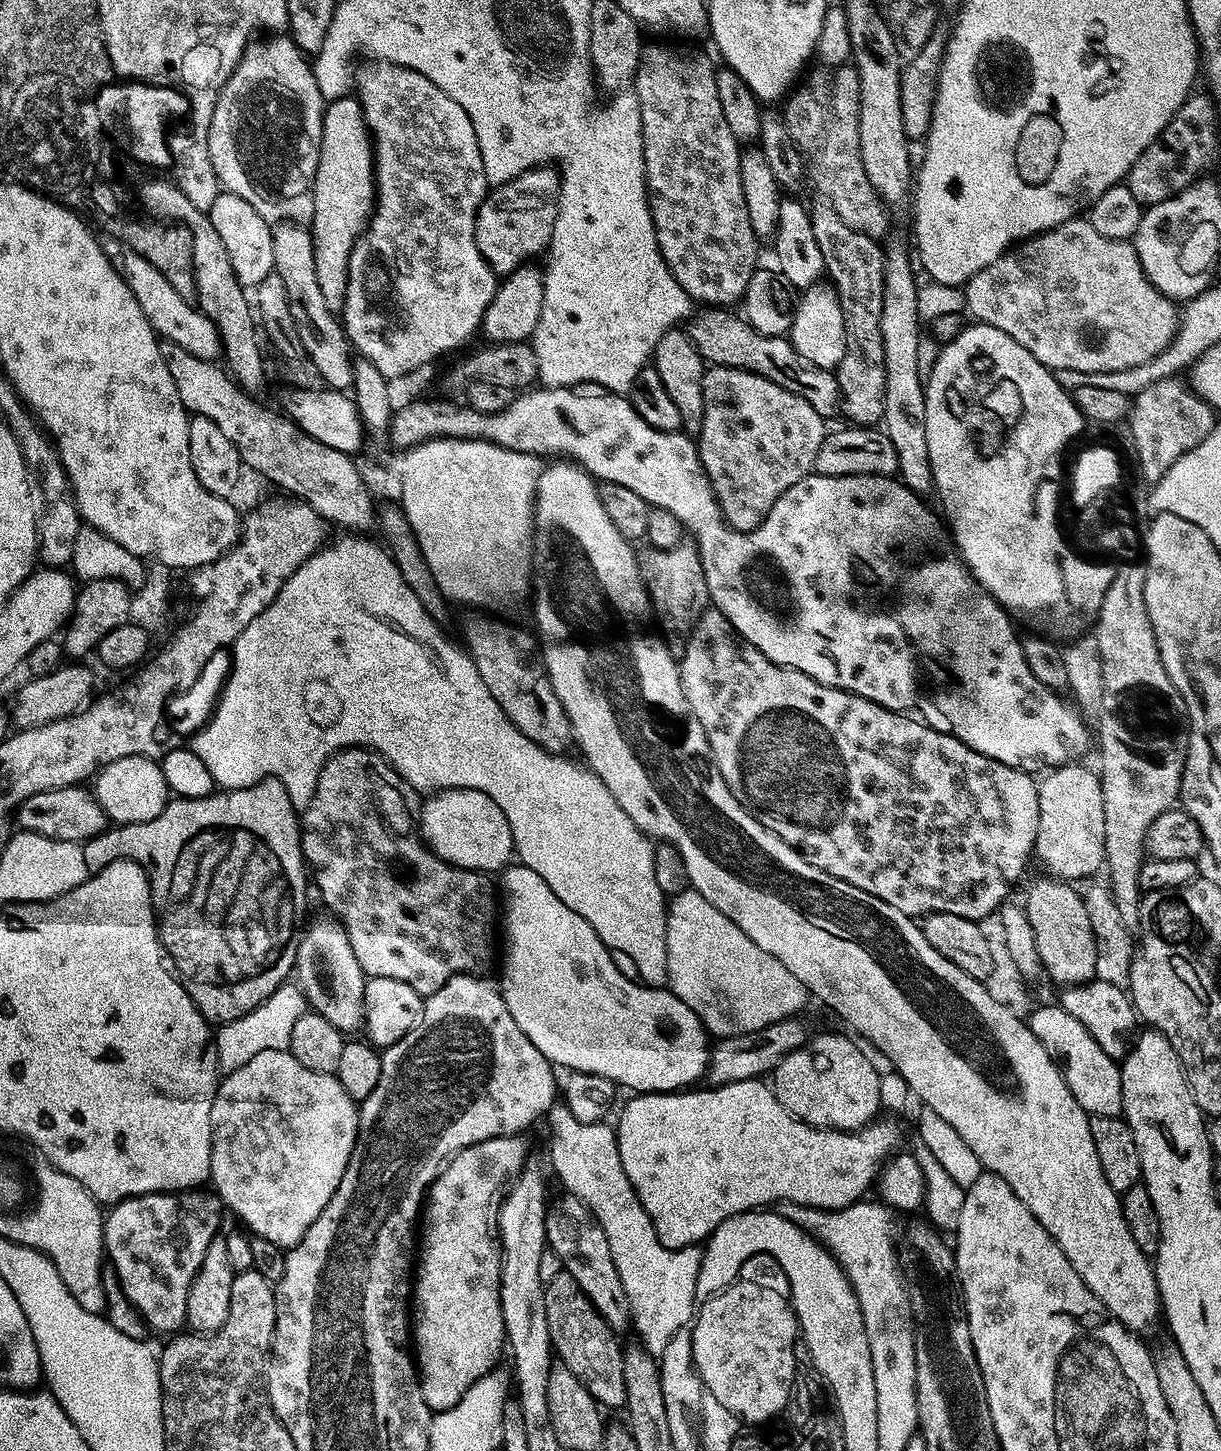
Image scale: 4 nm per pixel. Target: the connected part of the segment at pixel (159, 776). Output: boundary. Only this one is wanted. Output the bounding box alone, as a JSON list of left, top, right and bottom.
[94,754,170,825]

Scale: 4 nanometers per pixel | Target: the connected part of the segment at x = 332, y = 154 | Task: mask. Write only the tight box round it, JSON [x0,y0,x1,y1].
[310,94,376,313]

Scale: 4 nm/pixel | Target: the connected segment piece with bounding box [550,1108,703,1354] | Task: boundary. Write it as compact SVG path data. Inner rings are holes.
M567 1108L562 1112L562 1122L552 1126L552 1166L565 1186L563 1189L585 1203L604 1230L614 1266L632 1308L634 1330L642 1336L641 1341L648 1351L658 1354L672 1335L693 1317L703 1247L700 1244L688 1244L679 1249L663 1247L651 1218L622 1169L615 1129L602 1122L583 1124Z

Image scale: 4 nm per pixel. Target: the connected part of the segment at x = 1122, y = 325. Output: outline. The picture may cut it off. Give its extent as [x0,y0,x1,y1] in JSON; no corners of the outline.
[966,218,1182,372]

